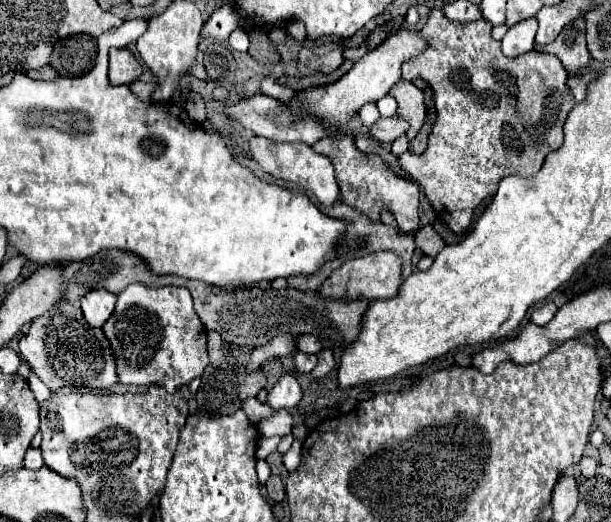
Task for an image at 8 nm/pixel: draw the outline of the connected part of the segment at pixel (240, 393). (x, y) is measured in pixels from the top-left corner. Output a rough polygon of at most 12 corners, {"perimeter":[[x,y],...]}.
{"perimeter":[[208,332],[210,364],[196,392],[200,412],[230,416],[266,386],[246,372],[248,348],[222,350]]}

